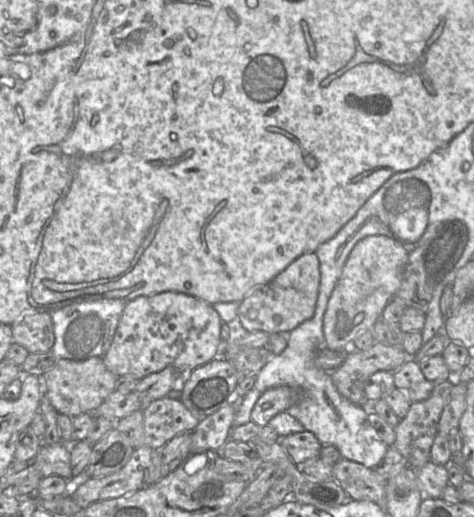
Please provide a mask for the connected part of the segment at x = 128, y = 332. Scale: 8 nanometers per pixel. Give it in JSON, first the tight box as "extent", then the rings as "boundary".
{"extent":[103,292,222,379],"boundary":[[[164,292],[140,296],[126,302],[103,361],[117,377],[130,375],[143,379],[168,366],[190,373],[218,357],[221,325],[222,320],[211,304],[188,294]]]}

